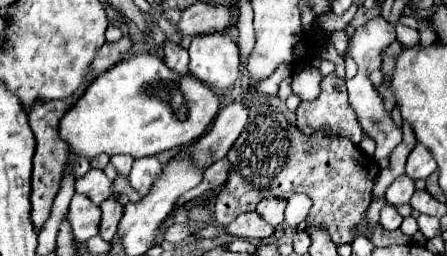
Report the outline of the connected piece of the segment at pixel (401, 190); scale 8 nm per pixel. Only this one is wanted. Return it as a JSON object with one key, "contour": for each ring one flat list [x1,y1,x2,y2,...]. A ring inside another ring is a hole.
{"contour":[[400,175,392,185,390,189,386,191,386,201,390,205,402,205,402,203,408,203,412,193,414,193,414,179,408,179,406,175]]}

